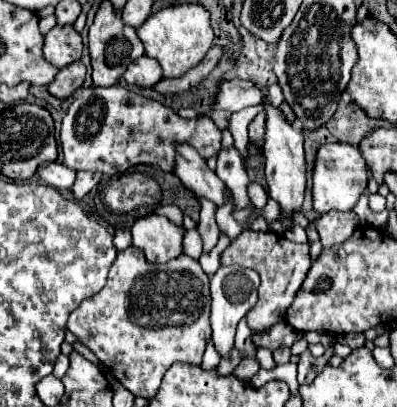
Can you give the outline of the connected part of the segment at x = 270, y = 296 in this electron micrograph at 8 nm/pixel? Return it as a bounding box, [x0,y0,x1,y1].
[221,229,311,333]

